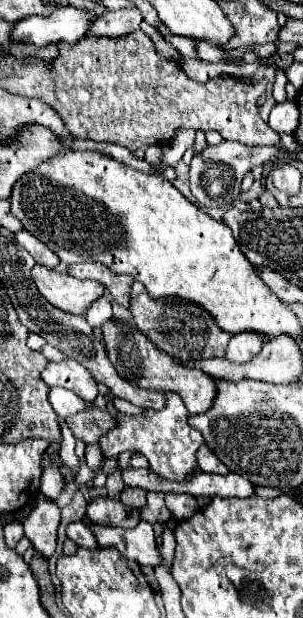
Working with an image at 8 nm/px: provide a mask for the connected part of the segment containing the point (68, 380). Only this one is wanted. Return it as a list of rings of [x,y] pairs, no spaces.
[[[62,360],[62,362],[50,362],[42,370],[42,380],[52,386],[62,386],[78,394],[80,398],[92,402],[98,396],[98,384],[92,378],[92,374],[74,360]]]

